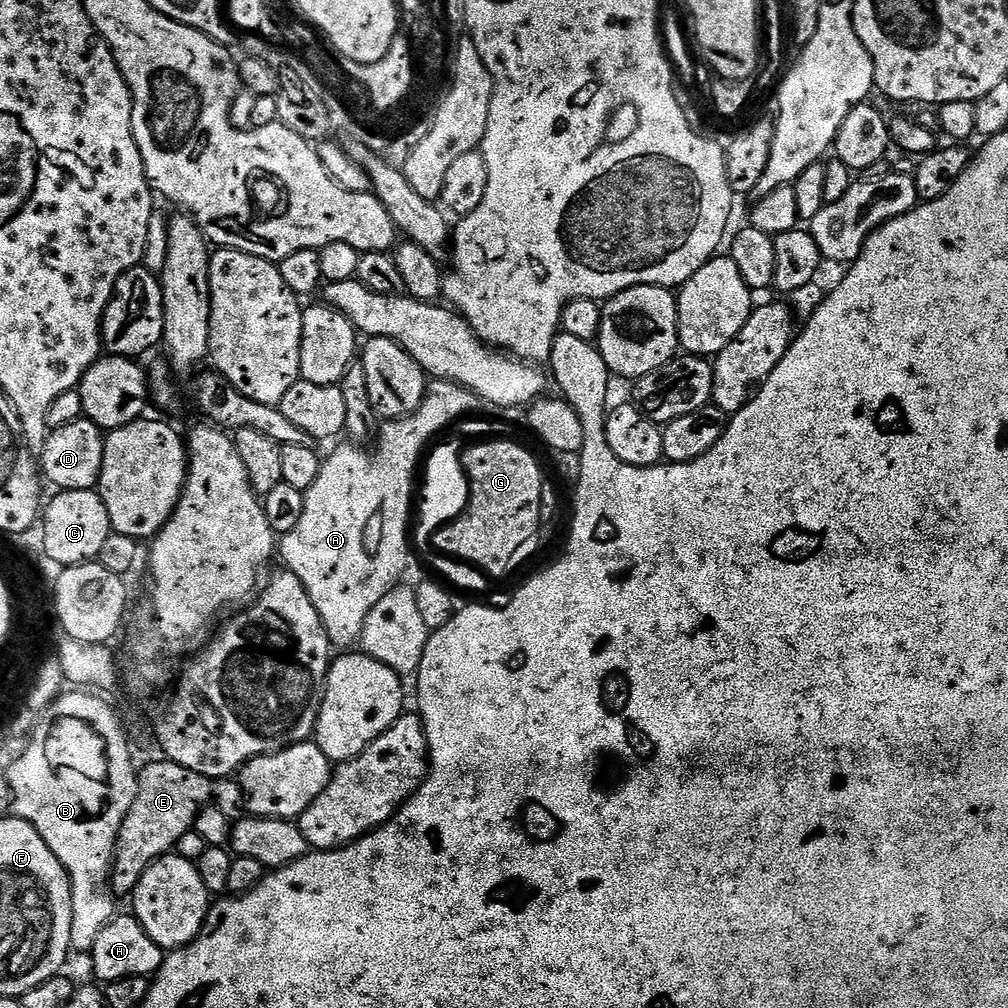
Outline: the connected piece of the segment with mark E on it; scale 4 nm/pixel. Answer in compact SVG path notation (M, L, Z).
M163 763L152 764L145 772L139 773L136 800L130 806L120 833L116 836L117 849L112 858L110 888L117 897L131 897L145 867L169 855L178 838L182 838L184 832L193 831L201 808L213 803L213 781L202 774L194 774L194 770L186 770L186 766Z

